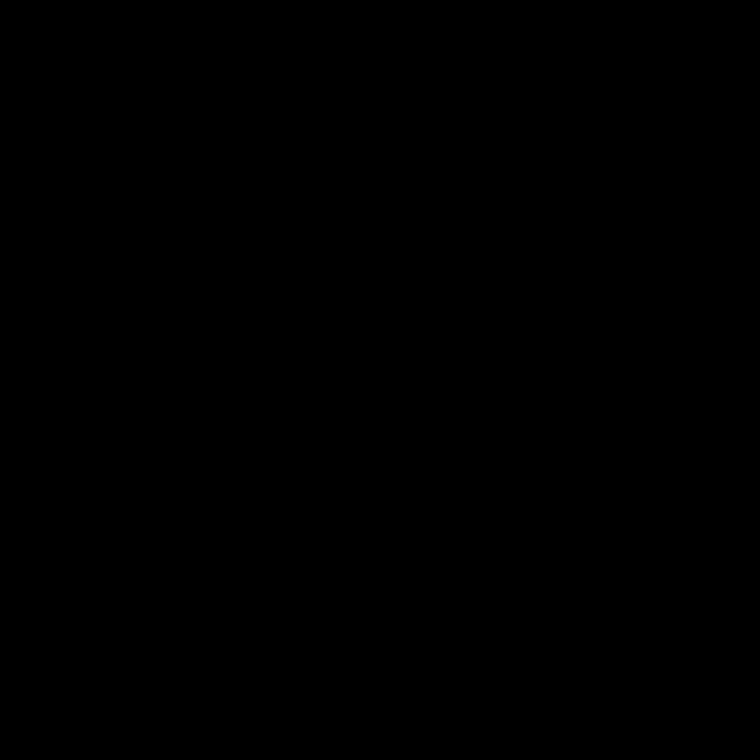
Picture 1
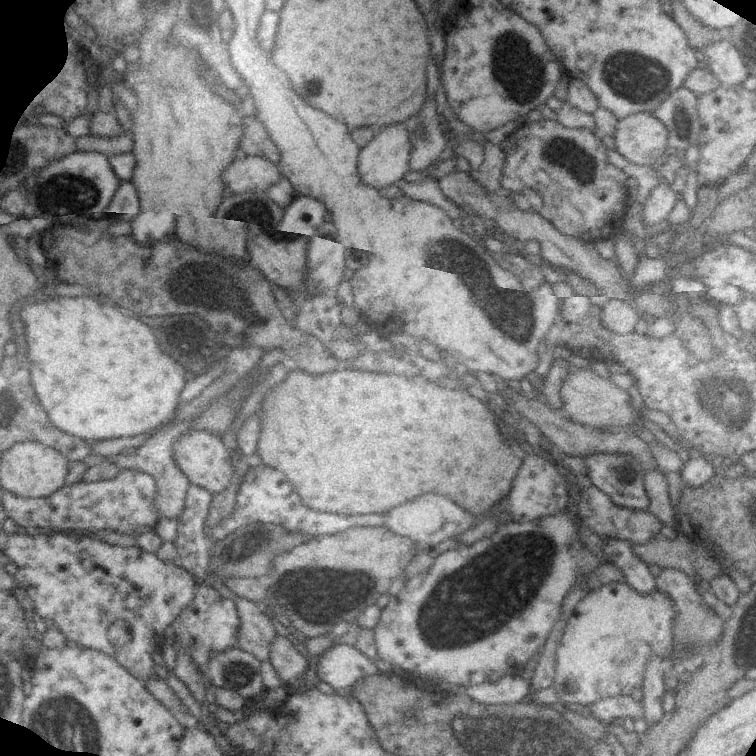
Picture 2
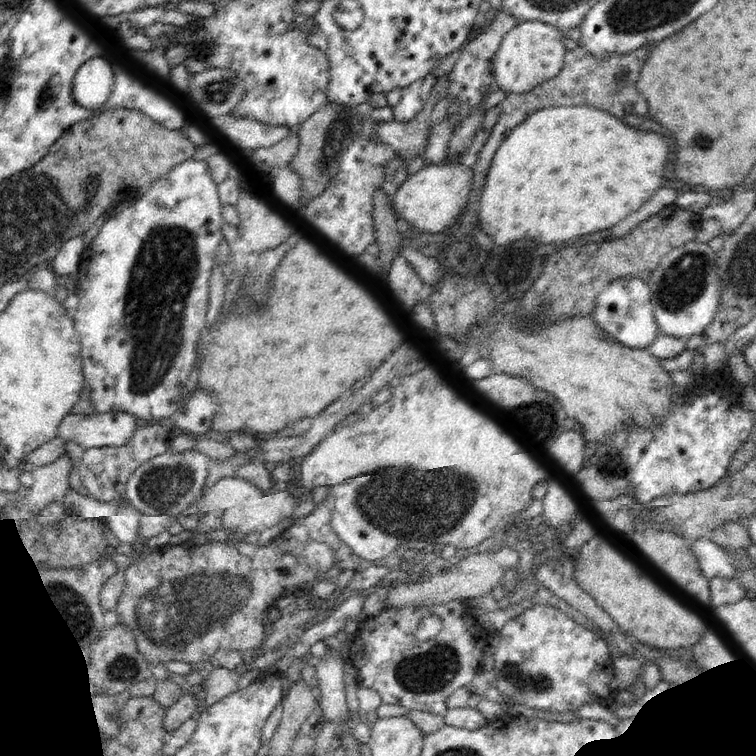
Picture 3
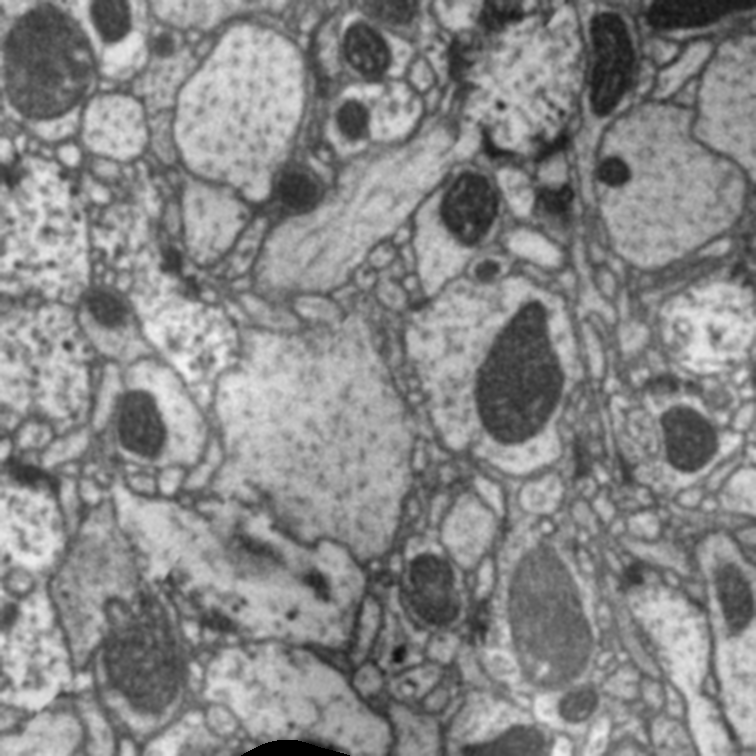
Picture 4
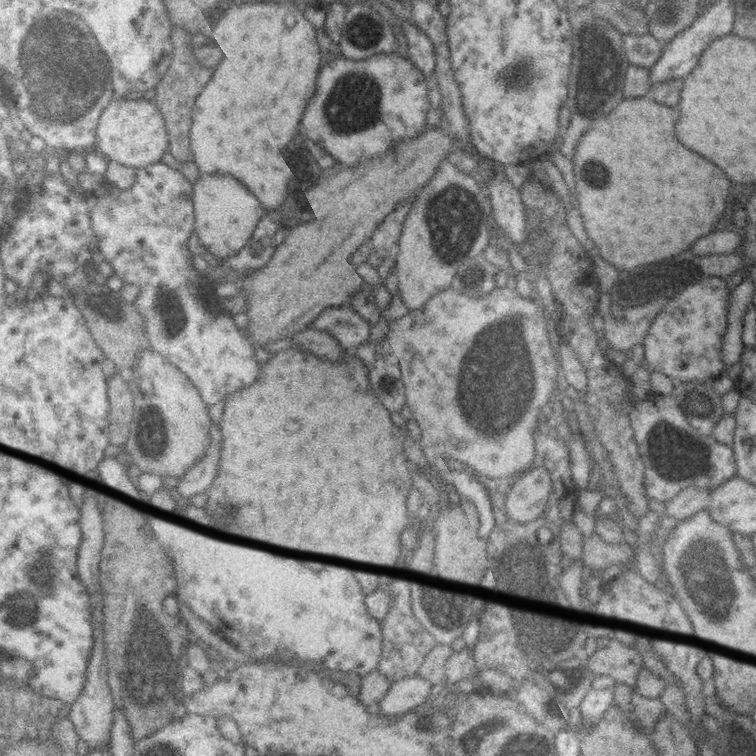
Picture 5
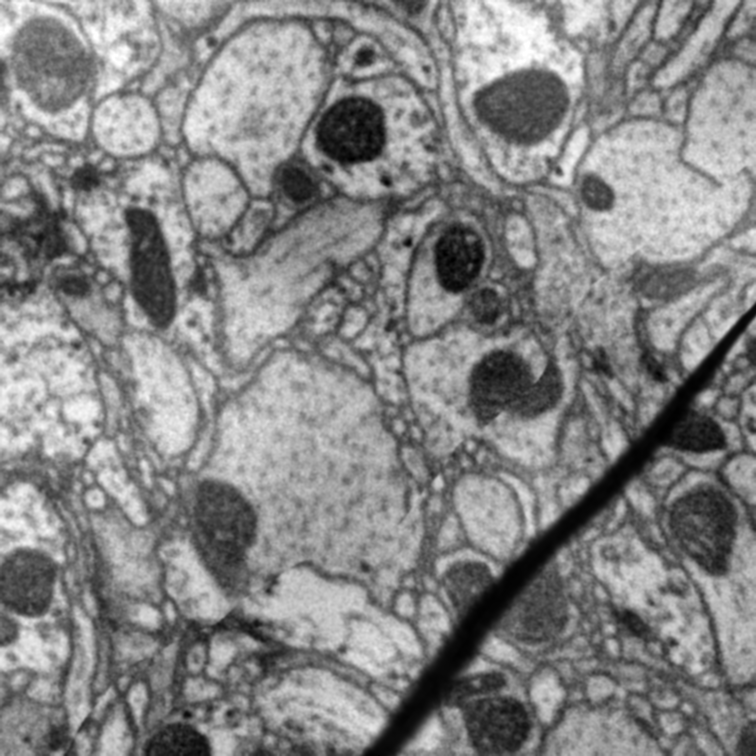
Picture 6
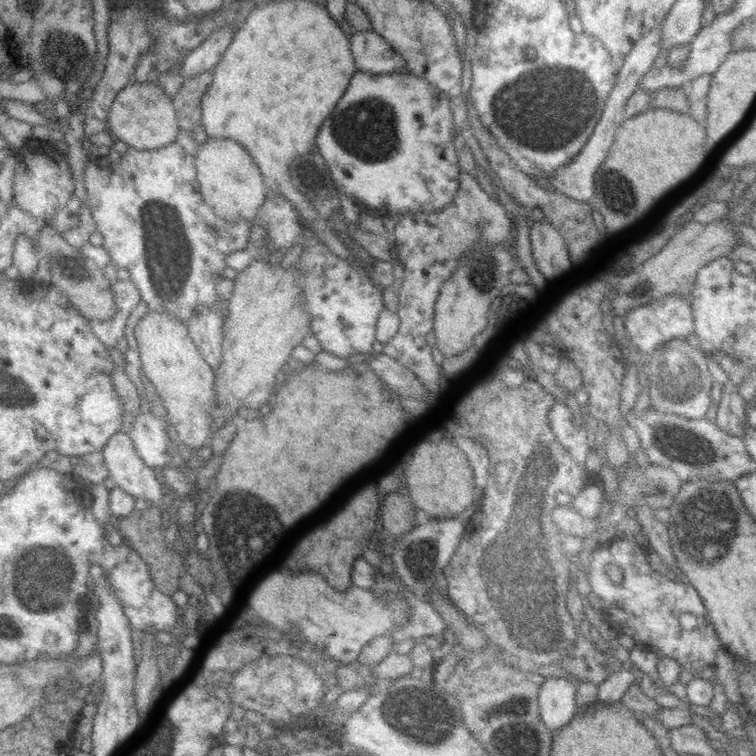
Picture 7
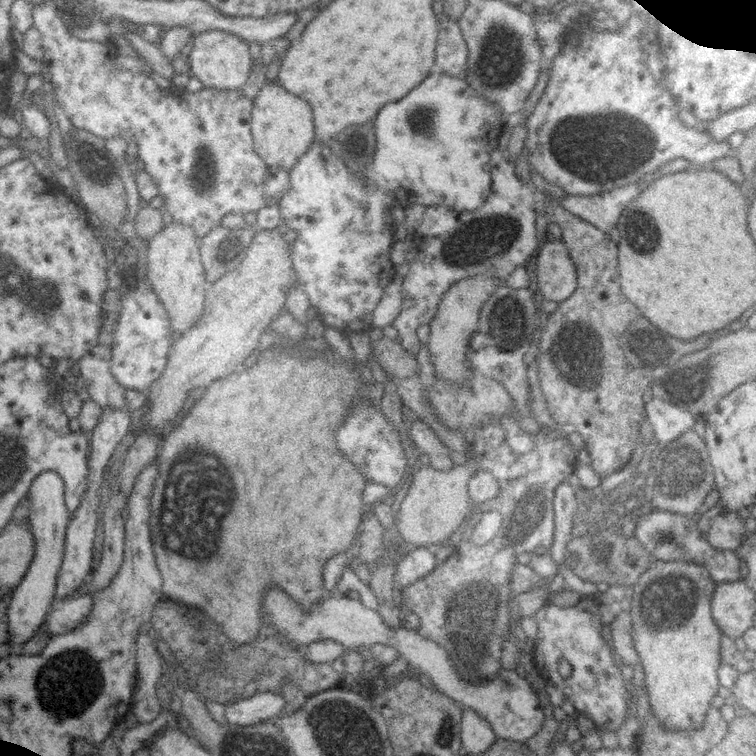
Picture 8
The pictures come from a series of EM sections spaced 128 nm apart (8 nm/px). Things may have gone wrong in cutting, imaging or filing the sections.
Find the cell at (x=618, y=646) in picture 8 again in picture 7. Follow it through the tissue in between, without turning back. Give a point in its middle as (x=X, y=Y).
(x=658, y=536)

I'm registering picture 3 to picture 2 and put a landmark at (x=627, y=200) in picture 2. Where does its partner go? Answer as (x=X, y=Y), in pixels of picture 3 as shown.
(x=358, y=685)

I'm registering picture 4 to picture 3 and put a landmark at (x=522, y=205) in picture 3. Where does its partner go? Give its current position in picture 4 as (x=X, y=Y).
(x=245, y=169)

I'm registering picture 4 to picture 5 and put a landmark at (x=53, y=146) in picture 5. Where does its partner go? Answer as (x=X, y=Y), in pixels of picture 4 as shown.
(x=39, y=139)

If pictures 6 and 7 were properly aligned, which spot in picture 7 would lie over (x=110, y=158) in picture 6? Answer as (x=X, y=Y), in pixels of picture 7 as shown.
(x=123, y=150)

